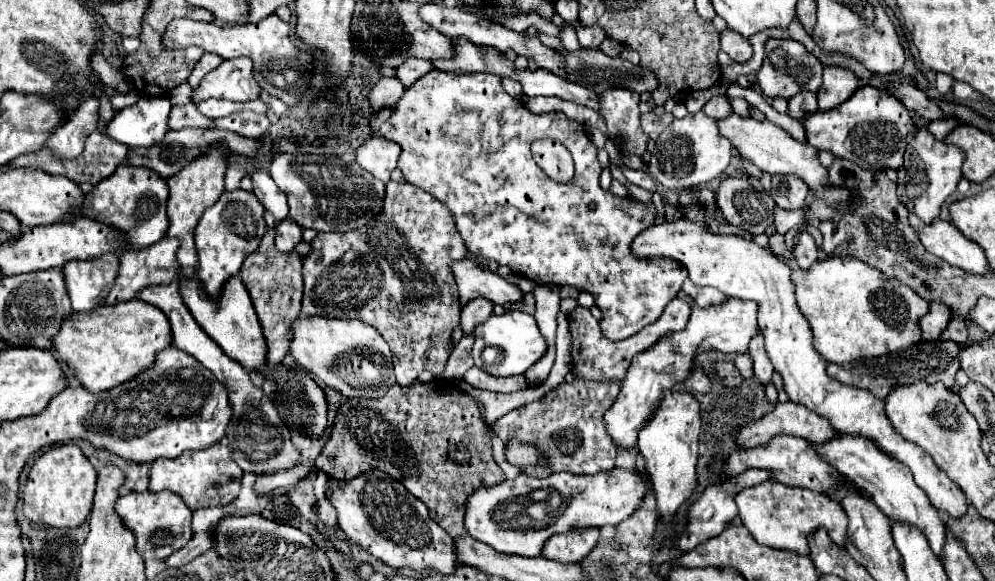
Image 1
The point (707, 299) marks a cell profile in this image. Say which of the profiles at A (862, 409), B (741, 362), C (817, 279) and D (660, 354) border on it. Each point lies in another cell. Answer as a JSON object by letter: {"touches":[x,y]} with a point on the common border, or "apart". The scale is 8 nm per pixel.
{"A":{"touches":[708,285]},"B":"apart","C":"apart","D":{"touches":[710,305]}}

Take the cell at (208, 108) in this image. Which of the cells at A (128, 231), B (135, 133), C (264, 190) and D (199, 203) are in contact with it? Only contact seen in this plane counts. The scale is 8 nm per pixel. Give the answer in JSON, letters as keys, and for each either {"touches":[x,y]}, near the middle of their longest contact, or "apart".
{"A":"apart","B":"apart","C":"apart","D":"apart"}

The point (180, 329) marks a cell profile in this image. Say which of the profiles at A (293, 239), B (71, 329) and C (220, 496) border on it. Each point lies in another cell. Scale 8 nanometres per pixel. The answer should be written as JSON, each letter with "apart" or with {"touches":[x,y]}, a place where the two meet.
{"A":"apart","B":{"touches":[162,312]},"C":{"touches":[233,458]}}

